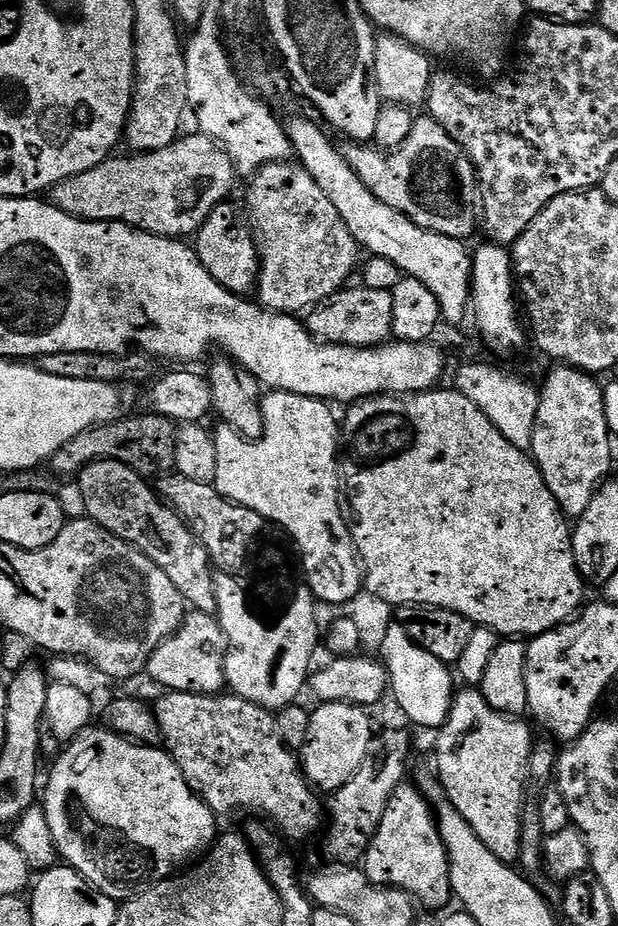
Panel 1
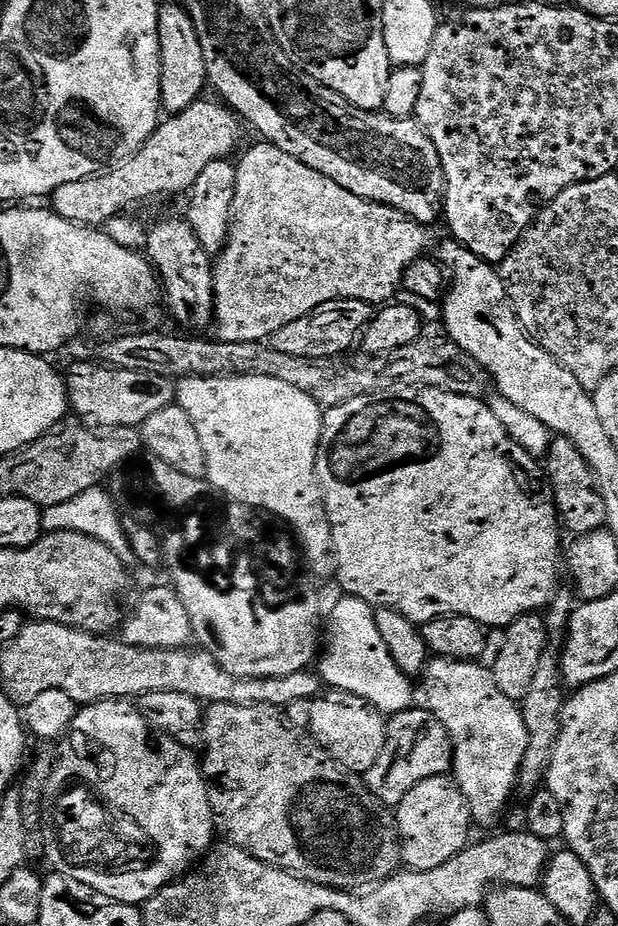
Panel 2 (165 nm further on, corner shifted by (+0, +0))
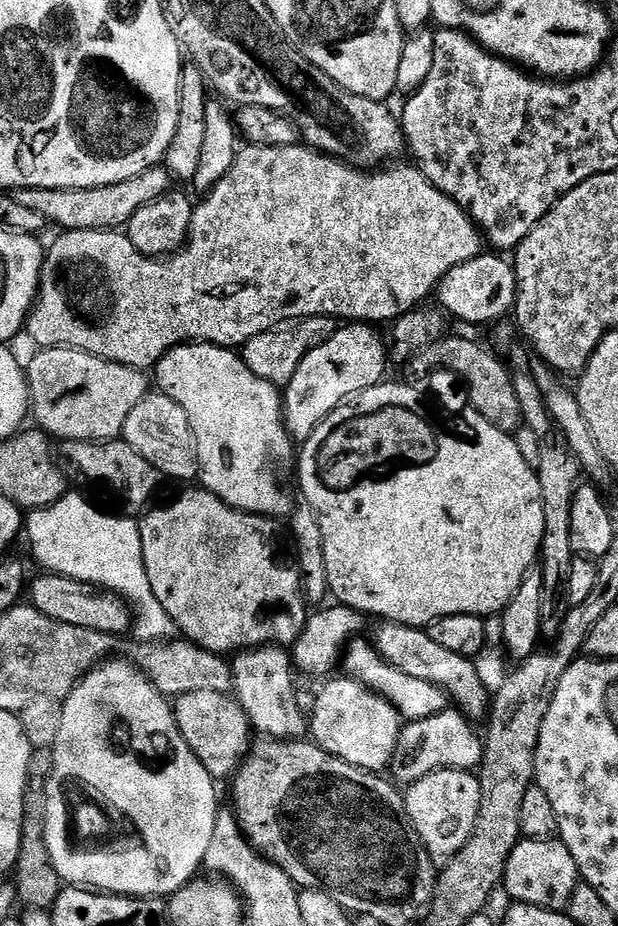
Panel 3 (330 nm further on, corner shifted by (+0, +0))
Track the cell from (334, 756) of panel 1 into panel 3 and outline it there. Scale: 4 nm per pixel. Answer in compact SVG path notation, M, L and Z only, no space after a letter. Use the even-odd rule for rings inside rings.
M329 679L329 684L316 692L316 705L310 714L311 739L340 760L365 768L367 772L383 773L399 746L401 714L386 697L367 688L360 680L343 679Z

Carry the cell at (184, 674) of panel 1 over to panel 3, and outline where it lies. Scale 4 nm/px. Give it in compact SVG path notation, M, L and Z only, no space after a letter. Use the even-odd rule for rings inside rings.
M40 574L36 581L30 584L30 596L32 592L31 607L37 608L46 618L54 618L58 622L66 622L70 626L82 626L99 632L111 632L121 634L133 627L134 612L127 600L116 592L108 592L105 588L97 588L95 584L87 584L81 580L75 580L69 576L57 576L55 574Z

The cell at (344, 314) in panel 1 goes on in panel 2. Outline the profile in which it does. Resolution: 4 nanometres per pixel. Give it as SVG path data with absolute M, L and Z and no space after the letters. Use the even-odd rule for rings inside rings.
M357 300L326 302L310 314L298 318L298 322L290 322L290 326L282 326L282 330L272 335L270 343L274 350L282 350L282 354L292 354L294 358L321 360L333 356L344 356L355 349L352 348L355 344L357 347L373 315L373 305L366 302Z

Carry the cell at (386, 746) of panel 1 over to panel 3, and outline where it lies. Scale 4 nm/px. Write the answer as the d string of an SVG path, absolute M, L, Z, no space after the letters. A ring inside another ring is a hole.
M445 710L437 716L405 723L390 765L390 772L393 772L391 775L401 785L407 786L415 780L426 778L426 774L440 771L441 768L456 768L460 772L479 769L484 763L485 741L481 733L480 736L476 733L472 724L475 723L459 710Z

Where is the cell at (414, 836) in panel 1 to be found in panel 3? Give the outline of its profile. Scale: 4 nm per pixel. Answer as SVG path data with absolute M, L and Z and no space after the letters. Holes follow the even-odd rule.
M441 768L407 785L403 797L409 821L432 859L437 862L453 860L462 846L466 846L478 822L478 810L482 802L479 779L471 771Z

